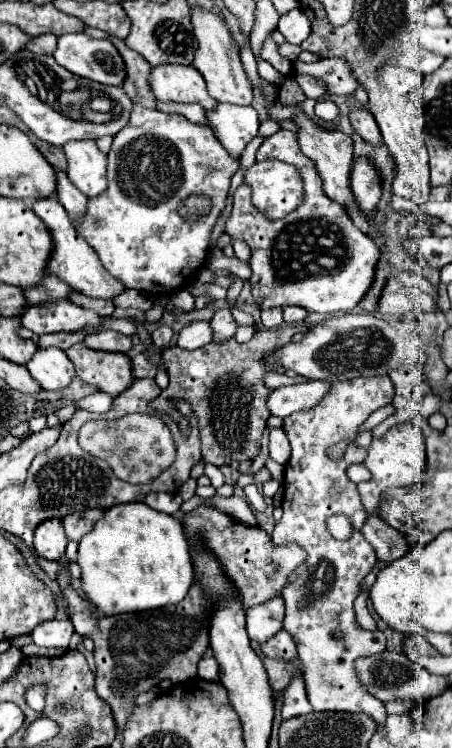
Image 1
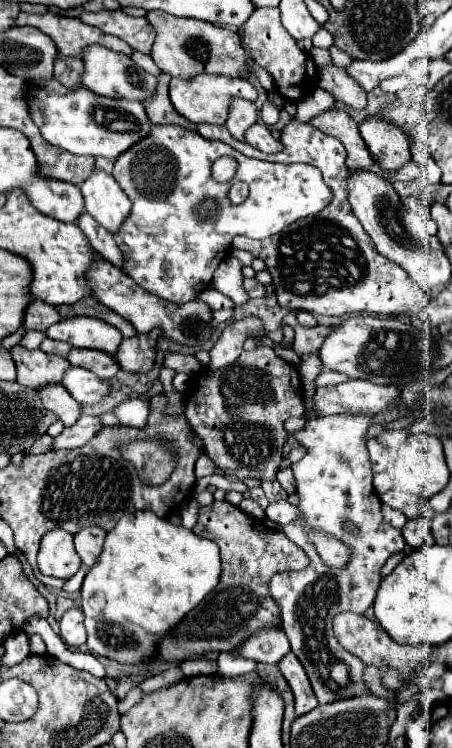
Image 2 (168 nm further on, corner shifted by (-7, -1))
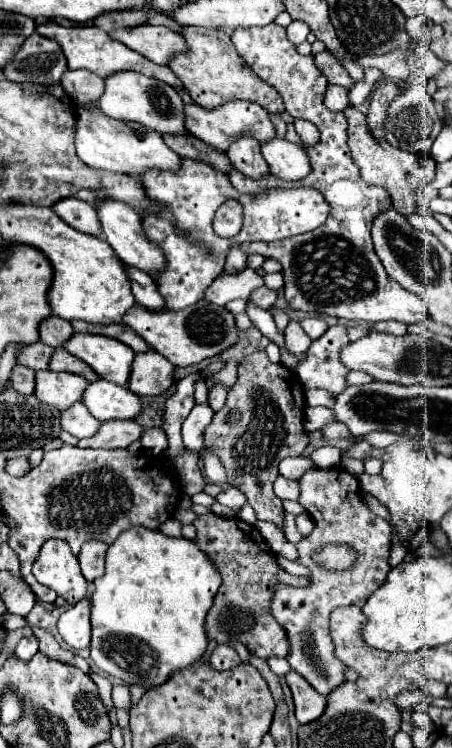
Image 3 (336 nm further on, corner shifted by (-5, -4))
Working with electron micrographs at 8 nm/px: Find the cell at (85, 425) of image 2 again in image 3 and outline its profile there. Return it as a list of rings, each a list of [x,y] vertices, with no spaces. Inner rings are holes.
[[[103,422],[99,432],[91,438],[79,440],[81,448],[127,448],[129,444],[141,440],[143,434],[143,426],[139,426],[137,422]]]

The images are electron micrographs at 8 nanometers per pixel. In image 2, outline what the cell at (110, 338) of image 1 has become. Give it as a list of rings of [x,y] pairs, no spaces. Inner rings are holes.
[[[135,335],[131,339],[123,339],[115,359],[125,371],[147,373],[155,361],[155,341],[151,335]]]

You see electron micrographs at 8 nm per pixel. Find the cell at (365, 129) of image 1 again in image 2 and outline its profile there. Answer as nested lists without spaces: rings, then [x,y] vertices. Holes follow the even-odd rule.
[[[329,65],[321,69],[319,87],[329,91],[335,101],[341,101],[355,111],[363,111],[367,107],[367,93],[363,93],[361,87],[341,67]]]

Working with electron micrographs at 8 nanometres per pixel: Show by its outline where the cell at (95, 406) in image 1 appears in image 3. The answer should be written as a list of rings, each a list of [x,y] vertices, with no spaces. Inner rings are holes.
[[[145,428],[145,434],[141,438],[141,444],[151,454],[159,456],[159,454],[163,454],[167,450],[167,434],[161,428]]]

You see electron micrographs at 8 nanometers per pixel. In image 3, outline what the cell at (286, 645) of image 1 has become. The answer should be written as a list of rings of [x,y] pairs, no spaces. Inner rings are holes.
[[[295,670],[287,674],[287,684],[293,692],[295,716],[301,724],[309,724],[325,712],[327,696],[317,694],[317,690],[313,690],[313,686],[309,686],[309,682],[305,678],[301,678]]]

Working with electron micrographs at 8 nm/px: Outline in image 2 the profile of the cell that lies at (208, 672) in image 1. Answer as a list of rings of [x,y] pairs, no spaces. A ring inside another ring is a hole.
[[[265,627],[263,631],[255,631],[243,647],[231,651],[237,657],[253,659],[253,661],[263,661],[263,663],[279,663],[287,653],[289,653],[289,643],[285,631],[279,627]]]

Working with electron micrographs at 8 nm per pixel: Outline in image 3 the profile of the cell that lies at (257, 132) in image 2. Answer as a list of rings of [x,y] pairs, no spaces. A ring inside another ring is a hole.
[[[275,138],[267,144],[263,144],[261,152],[271,168],[271,174],[275,174],[277,178],[281,178],[285,182],[303,180],[311,170],[305,148],[297,146],[293,142],[287,142],[283,138]]]

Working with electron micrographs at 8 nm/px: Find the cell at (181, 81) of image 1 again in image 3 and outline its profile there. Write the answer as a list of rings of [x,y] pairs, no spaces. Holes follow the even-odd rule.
[[[231,100],[231,102],[227,102],[215,110],[205,110],[197,104],[185,104],[185,116],[187,116],[189,132],[195,138],[199,138],[201,142],[205,142],[211,148],[221,150],[221,152],[227,152],[229,146],[233,144],[233,140],[239,140],[243,136],[251,136],[259,144],[269,142],[269,138],[275,138],[275,128],[269,120],[269,114],[265,110],[261,110],[259,104],[253,104],[253,102]]]

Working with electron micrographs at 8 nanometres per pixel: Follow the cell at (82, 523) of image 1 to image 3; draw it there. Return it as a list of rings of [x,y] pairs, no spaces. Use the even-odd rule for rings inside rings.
[[[91,540],[83,544],[79,564],[81,564],[81,572],[87,582],[93,582],[101,574],[105,574],[105,552],[107,552],[105,542]]]

